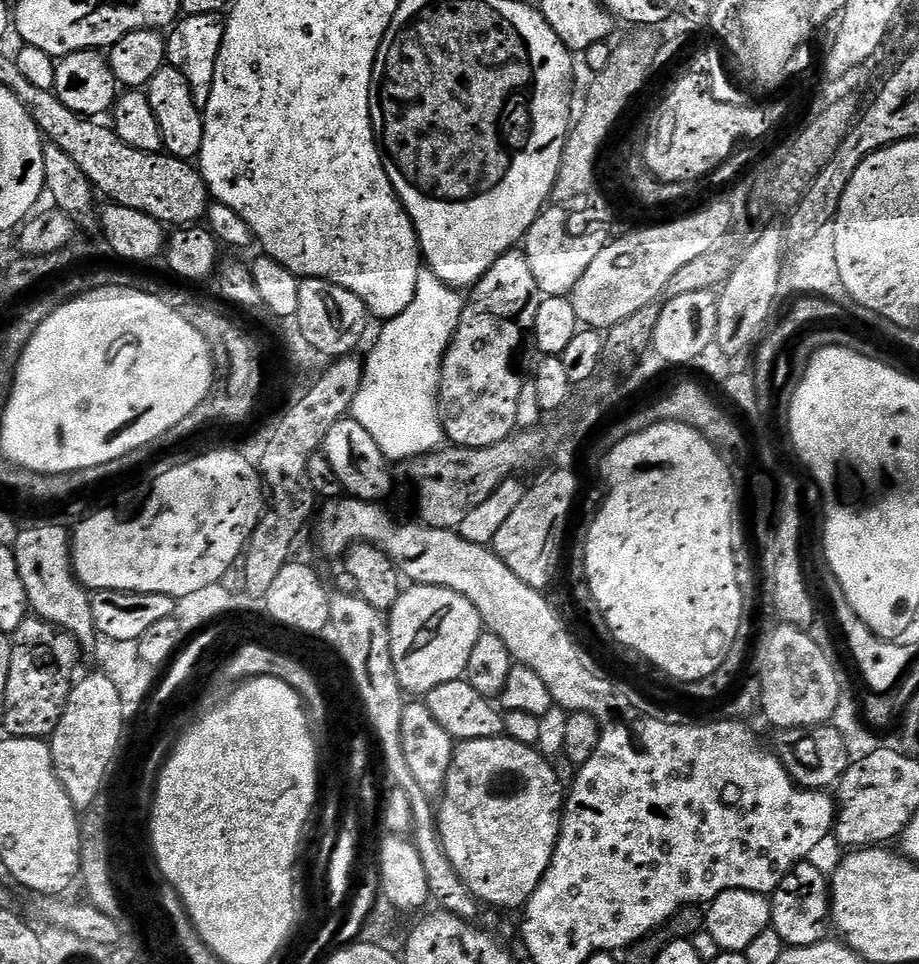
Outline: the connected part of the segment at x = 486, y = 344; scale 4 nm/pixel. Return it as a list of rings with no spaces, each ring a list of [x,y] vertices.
[[[523,250],[504,252],[467,293],[458,330],[444,356],[440,379],[440,419],[444,421],[445,437],[455,447],[494,446],[517,431],[518,406],[524,385],[529,383],[534,368],[532,355],[538,352],[534,333],[541,299],[538,283],[534,280],[534,273],[530,270],[527,254]]]

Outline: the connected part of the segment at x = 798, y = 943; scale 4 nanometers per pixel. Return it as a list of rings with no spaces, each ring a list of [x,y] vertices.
[[[804,861],[793,868],[793,872],[787,876],[772,894],[772,923],[773,927],[787,947],[801,948],[802,946],[816,945],[827,939],[830,934],[831,919],[831,891],[827,875],[814,864],[813,861]]]

